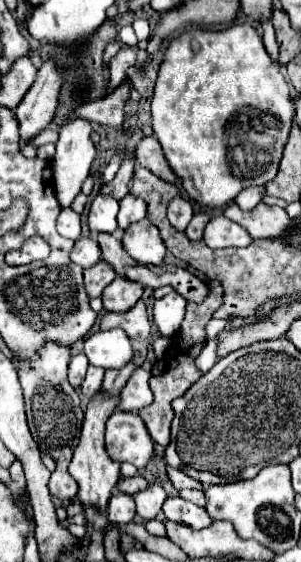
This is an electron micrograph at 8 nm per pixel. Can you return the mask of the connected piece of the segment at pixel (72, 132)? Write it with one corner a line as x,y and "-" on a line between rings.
74,119
70,125
64,125
60,131
60,139
56,143
56,155
50,163
50,169
52,169
54,191
62,207
68,207
74,201
74,197
80,193
80,187
88,177
90,167
96,159
96,147
90,139
90,133
92,133
92,127
86,119

